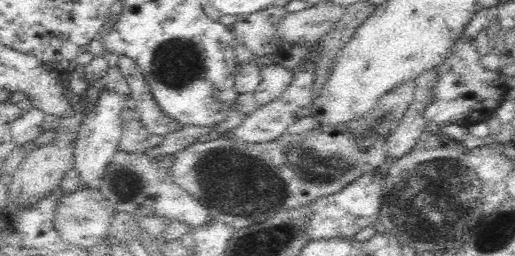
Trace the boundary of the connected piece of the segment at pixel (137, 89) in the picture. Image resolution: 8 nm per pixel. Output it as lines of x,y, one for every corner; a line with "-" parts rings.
119,55
117,66
128,81
131,88
130,95
135,100
134,110
138,112
138,118
147,129
148,134
164,136
181,128
180,124
168,118
158,106
136,61
130,57

